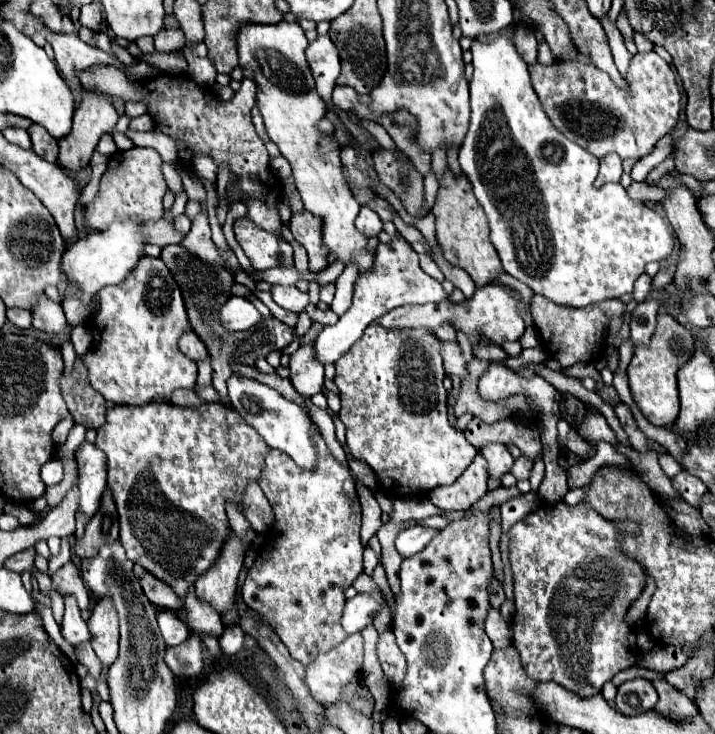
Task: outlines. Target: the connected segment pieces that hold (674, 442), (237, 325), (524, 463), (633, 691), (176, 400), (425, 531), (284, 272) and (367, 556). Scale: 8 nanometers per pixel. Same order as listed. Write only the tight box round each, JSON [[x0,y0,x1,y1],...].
[[630,403,687,466],[220,297,262,331],[510,457,532,481],[616,679,658,715],[170,389,202,407],[394,525,436,559],[246,267,302,285],[364,545,378,575]]

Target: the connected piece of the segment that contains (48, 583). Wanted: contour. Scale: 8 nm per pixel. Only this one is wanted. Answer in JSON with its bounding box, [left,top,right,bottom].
[32,567,56,596]

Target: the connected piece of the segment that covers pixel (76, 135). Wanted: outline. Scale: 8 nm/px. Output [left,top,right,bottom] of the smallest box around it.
[58,91,118,171]

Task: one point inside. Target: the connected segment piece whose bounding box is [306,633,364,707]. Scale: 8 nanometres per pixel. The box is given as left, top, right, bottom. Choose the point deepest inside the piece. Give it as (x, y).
(326, 675)

